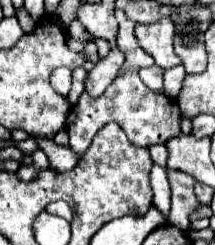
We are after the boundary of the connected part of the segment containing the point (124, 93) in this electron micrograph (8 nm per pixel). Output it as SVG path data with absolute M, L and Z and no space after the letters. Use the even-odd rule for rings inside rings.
M128 71L126 75L116 77L114 83L100 97L90 97L86 91L80 95L78 103L70 109L66 119L70 147L78 155L84 155L86 149L90 147L92 137L106 123L118 123L120 127L124 127L130 143L134 143L136 147L150 147L156 143L166 143L168 139L180 133L180 109L166 95L158 95L150 91L140 81L136 71Z

